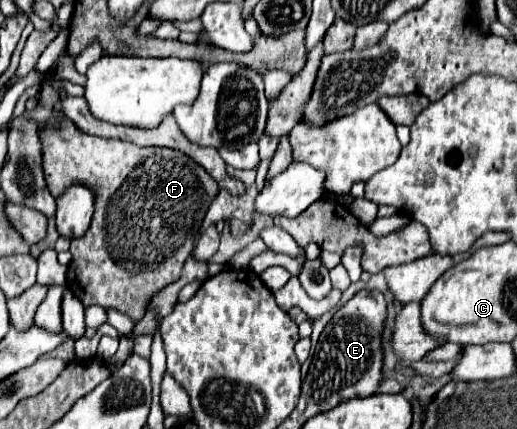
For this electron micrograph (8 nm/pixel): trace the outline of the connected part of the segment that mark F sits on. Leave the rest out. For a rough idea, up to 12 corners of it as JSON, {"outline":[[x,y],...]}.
{"outline":[[41,137],[53,197],[95,193],[67,287],[139,321],[219,193],[181,151]]}

